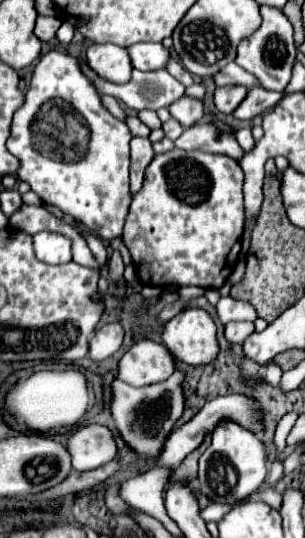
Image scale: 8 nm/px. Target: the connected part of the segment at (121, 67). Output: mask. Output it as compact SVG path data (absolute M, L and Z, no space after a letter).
M110 43L90 45L86 53L86 61L100 77L112 83L126 83L126 79L130 79L130 71L132 71L130 57L126 49L118 45L110 45Z

